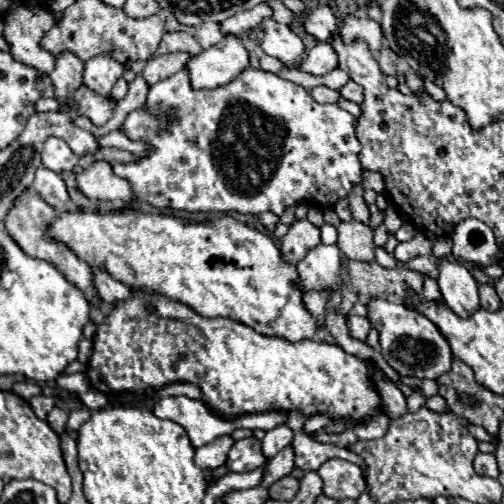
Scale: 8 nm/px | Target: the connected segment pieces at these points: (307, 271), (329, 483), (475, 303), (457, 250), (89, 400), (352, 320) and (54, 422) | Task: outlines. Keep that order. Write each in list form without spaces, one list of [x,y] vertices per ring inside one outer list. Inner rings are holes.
[[[318,244],[314,250],[310,250],[296,266],[300,276],[300,288],[306,290],[330,290],[340,292],[342,280],[342,260],[340,260],[340,248],[336,244]]]
[[[342,458],[326,460],[318,468],[318,476],[324,482],[322,492],[334,500],[358,498],[366,490],[362,468],[356,466],[354,462],[342,460]]]
[[[444,258],[438,268],[440,268],[438,286],[446,306],[454,314],[464,318],[476,312],[480,308],[480,298],[478,298],[478,284],[472,278],[472,274],[460,262],[448,258]]]
[[[464,220],[458,224],[450,238],[454,242],[452,256],[456,260],[468,260],[476,264],[498,264],[500,262],[500,246],[494,240],[494,234],[480,220]]]
[[[88,390],[86,394],[80,394],[78,398],[80,398],[82,404],[84,404],[88,410],[92,410],[92,412],[96,412],[96,410],[100,410],[100,408],[104,408],[104,406],[110,404],[108,396],[102,394],[102,392],[96,392],[96,390]]]
[[[350,316],[350,318],[346,318],[346,326],[348,326],[348,332],[350,332],[352,338],[362,340],[362,342],[366,340],[368,330],[370,330],[370,322],[368,322],[367,317]]]
[[[52,408],[50,410],[50,414],[48,414],[48,424],[60,434],[60,432],[64,432],[64,428],[66,428],[66,420],[68,420],[68,414],[64,412],[64,410],[60,410],[60,408]]]

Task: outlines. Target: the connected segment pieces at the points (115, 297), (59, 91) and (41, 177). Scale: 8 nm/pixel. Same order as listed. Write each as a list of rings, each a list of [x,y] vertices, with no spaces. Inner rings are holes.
[[[94,268],[94,284],[98,288],[98,294],[104,302],[116,304],[116,302],[124,302],[128,298],[132,298],[132,288],[128,288],[126,284],[114,280],[110,274],[106,274],[104,270]]]
[[[58,56],[56,68],[50,74],[54,84],[54,98],[58,102],[74,102],[74,92],[82,86],[82,74],[84,74],[84,62],[78,60],[78,56]]]
[[[38,168],[34,188],[40,194],[44,202],[48,202],[56,210],[64,210],[70,206],[70,196],[66,190],[66,184],[58,172],[52,172],[48,168]]]

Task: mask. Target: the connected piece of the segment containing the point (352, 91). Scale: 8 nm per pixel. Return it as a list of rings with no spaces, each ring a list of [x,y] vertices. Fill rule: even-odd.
[[[348,80],[348,84],[344,84],[340,88],[340,96],[344,96],[346,100],[352,100],[352,102],[362,102],[360,86],[358,84],[352,84],[352,80]]]

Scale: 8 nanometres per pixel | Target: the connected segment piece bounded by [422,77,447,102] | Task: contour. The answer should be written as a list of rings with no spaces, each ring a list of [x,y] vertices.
[[[422,77],[424,82],[424,87],[426,91],[434,98],[434,100],[438,100],[439,102],[443,102],[447,100],[445,92],[439,86],[436,86],[434,82],[428,80],[428,78]]]

